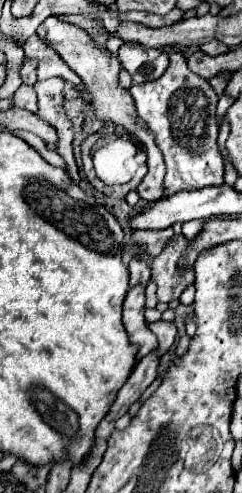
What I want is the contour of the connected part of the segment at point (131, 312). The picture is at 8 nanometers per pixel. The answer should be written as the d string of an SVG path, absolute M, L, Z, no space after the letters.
M137 285L135 289L129 289L123 301L123 325L129 341L139 349L137 361L157 349L157 337L149 331L143 313L145 313L145 287Z

